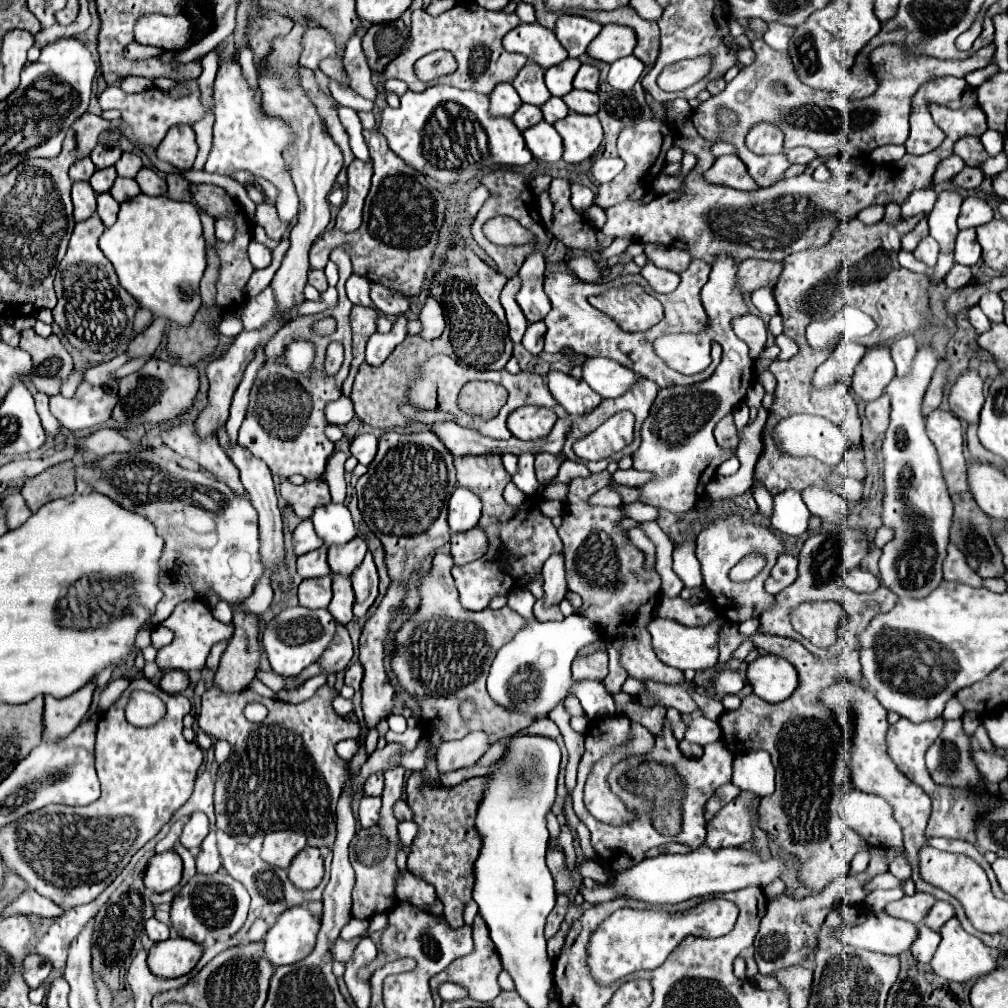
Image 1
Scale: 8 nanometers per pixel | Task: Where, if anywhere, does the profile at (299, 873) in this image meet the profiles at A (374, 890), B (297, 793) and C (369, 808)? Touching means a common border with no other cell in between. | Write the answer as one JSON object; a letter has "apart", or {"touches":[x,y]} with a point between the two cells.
{"A":"apart","B":{"touches":[313,845]},"C":"apart"}

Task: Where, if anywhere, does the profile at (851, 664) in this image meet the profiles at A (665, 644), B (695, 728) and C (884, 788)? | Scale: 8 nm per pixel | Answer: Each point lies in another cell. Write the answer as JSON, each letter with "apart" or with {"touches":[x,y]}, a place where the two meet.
{"A":{"touches":[717,642]},"B":{"touches":[720,729]},"C":{"touches":[827,686]}}

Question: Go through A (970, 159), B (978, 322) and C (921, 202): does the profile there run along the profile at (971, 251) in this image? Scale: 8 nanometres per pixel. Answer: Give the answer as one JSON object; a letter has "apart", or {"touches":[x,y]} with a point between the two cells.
{"A":"apart","B":"apart","C":"apart"}

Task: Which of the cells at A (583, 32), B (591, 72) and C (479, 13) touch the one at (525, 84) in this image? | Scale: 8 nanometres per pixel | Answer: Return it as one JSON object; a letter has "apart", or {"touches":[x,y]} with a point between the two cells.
{"A":"apart","B":"apart","C":{"touches":[519,71]}}

